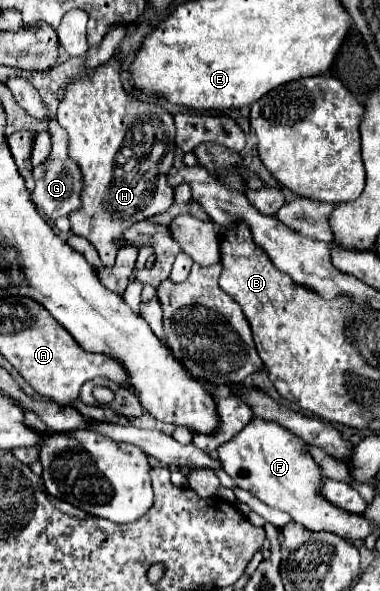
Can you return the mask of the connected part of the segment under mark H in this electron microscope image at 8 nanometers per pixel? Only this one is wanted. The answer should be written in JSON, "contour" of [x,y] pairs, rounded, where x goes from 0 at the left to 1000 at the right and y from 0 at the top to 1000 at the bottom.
{"contour":[[[292,96],[224,130],[176,144],[171,161],[155,174],[150,205],[182,225],[182,255],[218,286],[218,350],[187,360],[187,387],[197,398],[224,401],[255,421],[266,442],[292,452],[303,445],[303,415],[292,404],[318,401],[324,391],[355,374],[382,374],[413,360],[429,360],[455,343],[455,320],[434,313],[439,286],[455,279],[461,259],[461,208],[445,188],[418,181],[408,171],[350,168],[318,140],[318,100]]]}

